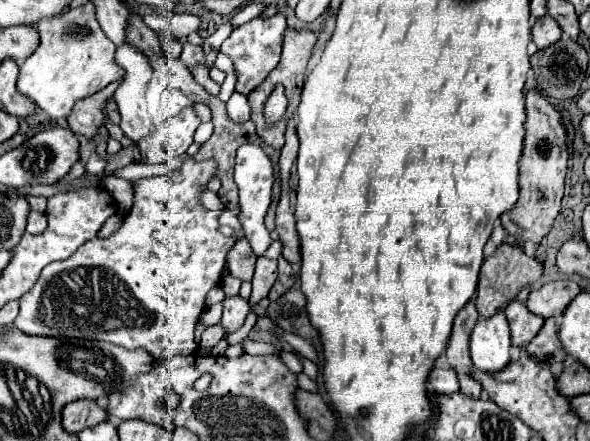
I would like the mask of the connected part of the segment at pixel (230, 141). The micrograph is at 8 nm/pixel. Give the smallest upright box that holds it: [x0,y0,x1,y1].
[174,62,262,214]

